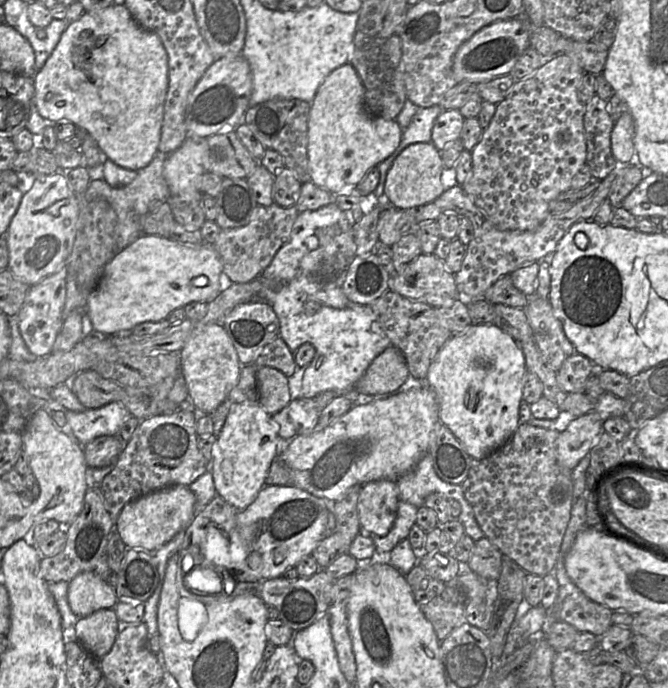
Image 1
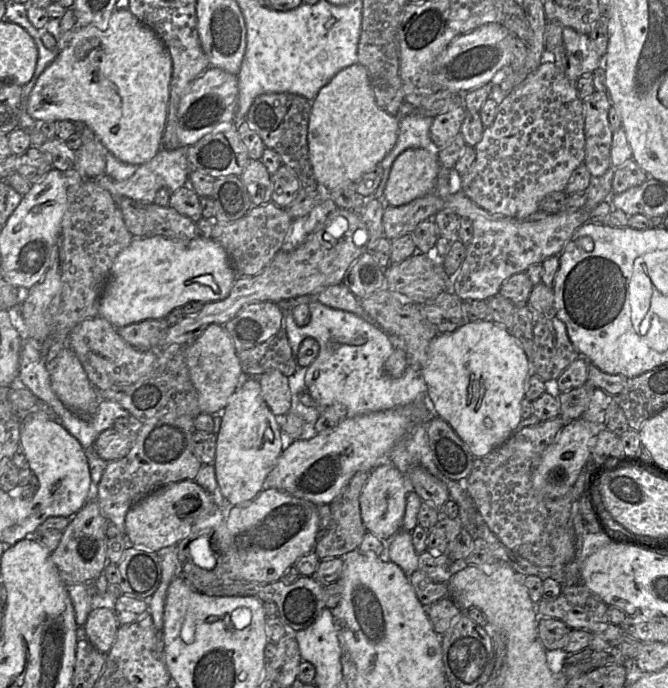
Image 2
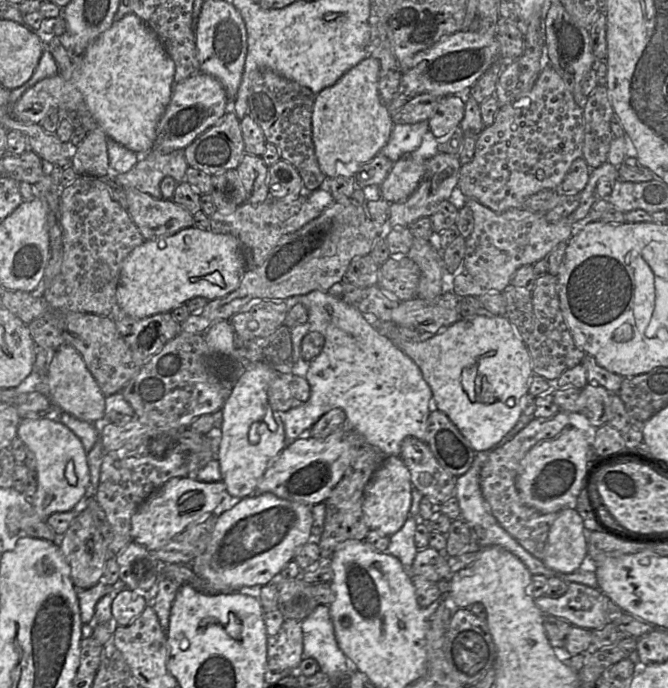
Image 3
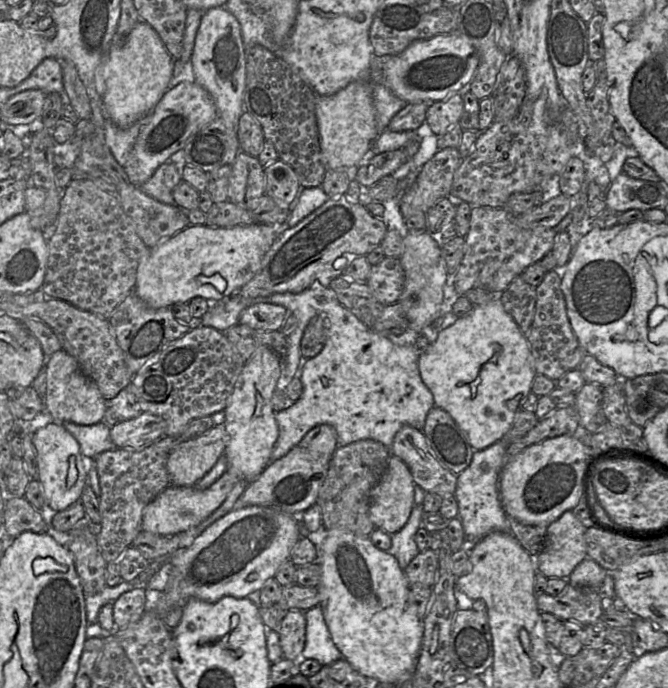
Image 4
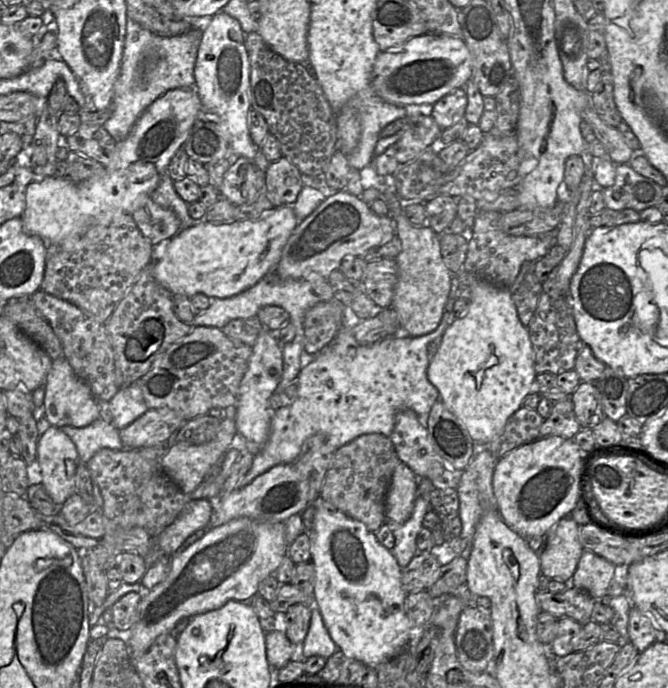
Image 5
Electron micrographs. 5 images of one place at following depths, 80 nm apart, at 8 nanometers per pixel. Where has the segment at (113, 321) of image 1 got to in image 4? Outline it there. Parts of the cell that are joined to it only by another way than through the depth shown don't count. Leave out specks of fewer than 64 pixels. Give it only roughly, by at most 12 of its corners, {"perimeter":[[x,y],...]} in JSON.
{"perimeter":[[190,224],[141,258],[160,309],[249,282],[285,224]]}

